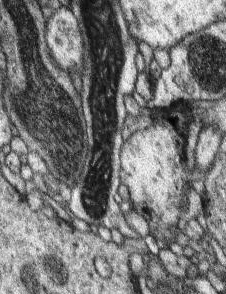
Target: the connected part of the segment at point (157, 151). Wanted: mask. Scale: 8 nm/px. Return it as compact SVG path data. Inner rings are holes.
M166 109L153 111L154 123L149 127L136 131L131 137L125 140L122 153L122 172L121 182L126 185L130 192L130 198L133 201L134 208L149 222L152 236L164 242L174 242L174 234L178 234L178 222L184 215L184 200L192 188L194 180L203 180L207 172L202 172L201 168L196 166L190 170L188 160L186 160L186 134L188 134L188 123L186 128L182 124L180 130L180 120L182 116L172 116Z

